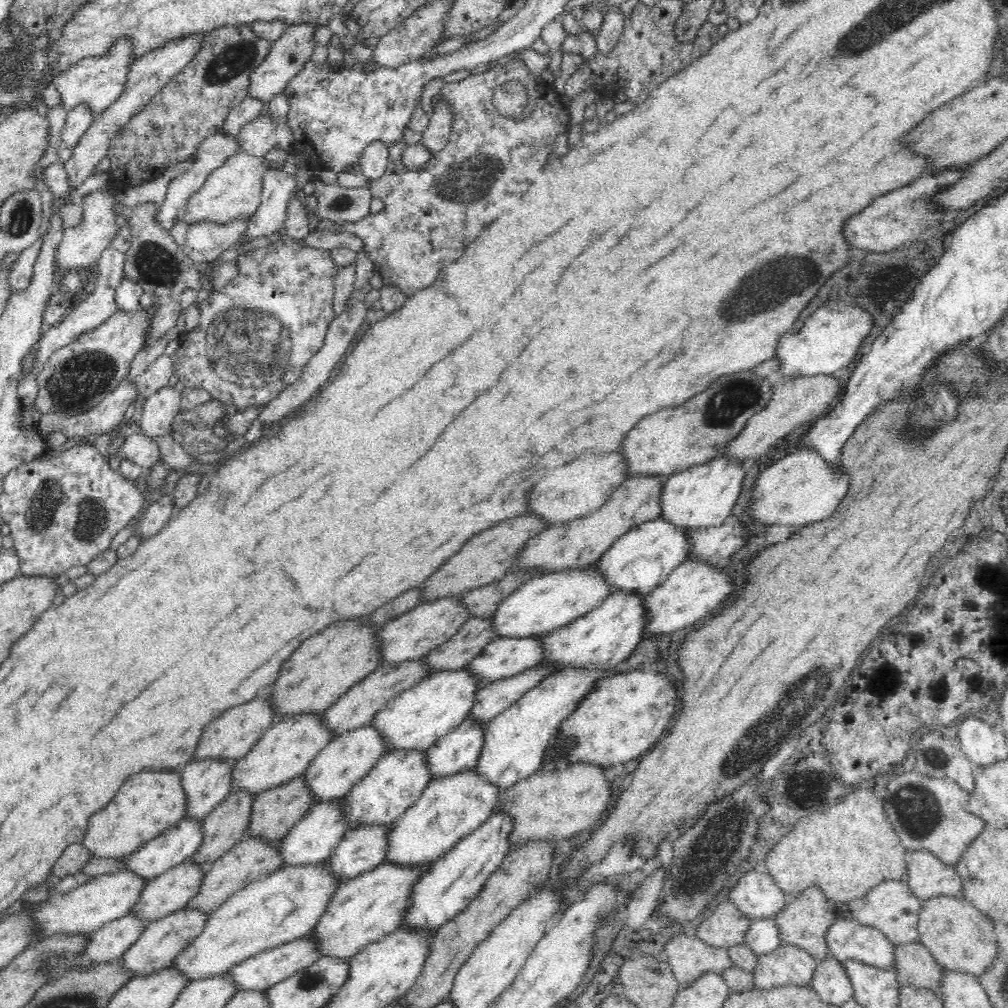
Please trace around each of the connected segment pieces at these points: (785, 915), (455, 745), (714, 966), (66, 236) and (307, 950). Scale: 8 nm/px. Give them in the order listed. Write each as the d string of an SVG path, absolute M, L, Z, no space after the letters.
M818 885L807 886L799 894L788 896L785 905L774 916L779 938L782 942L802 947L816 960L831 954L825 944L824 935L829 924L836 918L835 903L824 896Z
M462 721L452 732L441 736L425 750L426 771L431 780L469 772L475 765L481 747L484 725Z
M686 933L668 936L662 952L663 958L670 965L673 976L679 984L692 983L702 974L714 972L723 974L733 965L727 948L715 947L705 940Z
M99 189L90 194L78 198L84 209L82 222L76 226L70 226L64 229L62 240L57 248L55 256L55 265L57 276L65 273L71 274L76 272L76 268L94 267L97 260L101 257L102 251L112 242L118 233L116 224L116 208L114 193L105 192Z
M302 937L292 942L275 946L264 952L259 952L246 960L233 964L232 968L225 973L226 979L234 985L234 991L236 992L264 992L270 986L274 986L274 984L286 980L292 974L296 974L298 970L308 968L308 965L312 964L318 957L320 957L320 954L317 954L313 942L307 940L307 937Z

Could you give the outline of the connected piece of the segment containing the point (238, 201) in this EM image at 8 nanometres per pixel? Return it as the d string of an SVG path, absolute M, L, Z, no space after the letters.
M240 151L226 158L222 166L215 168L207 176L202 188L190 196L185 210L180 213L180 220L188 223L210 220L221 225L233 220L246 220L260 204L267 170L264 157Z

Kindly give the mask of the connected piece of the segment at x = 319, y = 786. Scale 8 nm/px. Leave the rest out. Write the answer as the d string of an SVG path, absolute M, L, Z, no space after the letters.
M370 726L346 732L332 738L329 743L308 763L303 772L303 783L315 804L332 804L352 788L356 781L374 768L376 761L384 754L383 740Z

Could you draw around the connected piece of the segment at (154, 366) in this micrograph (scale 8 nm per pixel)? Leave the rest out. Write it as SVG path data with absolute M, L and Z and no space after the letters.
M165 354L159 356L135 378L135 388L139 397L148 398L156 394L156 391L168 387L168 382L174 372L174 357Z

